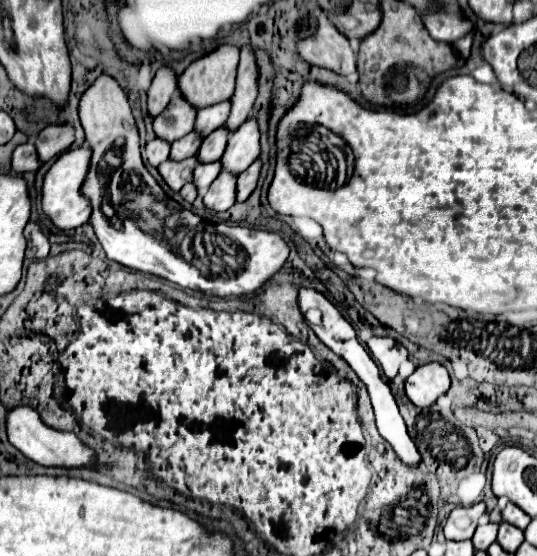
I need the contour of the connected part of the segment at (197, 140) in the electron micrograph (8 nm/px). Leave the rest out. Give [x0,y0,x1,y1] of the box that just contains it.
[170,132,202,160]

